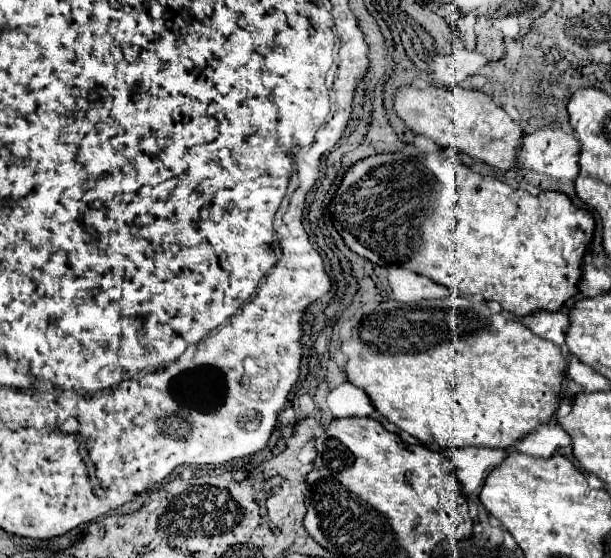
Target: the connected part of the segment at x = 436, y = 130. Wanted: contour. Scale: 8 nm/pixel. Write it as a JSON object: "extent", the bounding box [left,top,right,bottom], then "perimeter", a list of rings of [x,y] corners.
{"extent":[395,87,523,171],"perimeter":[[[401,87],[395,95],[395,111],[409,129],[433,139],[441,147],[453,147],[501,171],[521,167],[517,149],[521,149],[523,129],[481,91],[457,87]]]}

